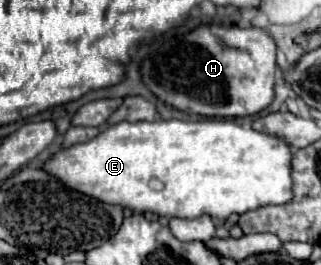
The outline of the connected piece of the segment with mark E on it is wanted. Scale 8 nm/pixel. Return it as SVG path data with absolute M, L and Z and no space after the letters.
M203 118L203 120L155 120L155 122L119 122L115 126L109 126L107 130L103 130L99 136L95 136L91 142L85 142L85 144L73 144L71 148L63 148L59 152L55 152L53 156L49 156L43 164L43 170L61 180L67 188L75 188L77 192L83 192L91 198L97 198L97 200L103 200L107 204L121 204L123 208L129 208L133 212L155 212L159 216L167 216L167 218L197 218L201 214L209 214L213 218L221 218L225 220L229 214L237 212L237 214L243 214L243 212L249 212L249 210L255 210L255 208L261 208L265 204L285 204L293 198L293 192L291 192L291 156L293 156L293 150L289 148L289 144L277 136L269 136L269 134L263 134L263 132L257 132L253 128L243 128L239 124L235 124L233 120L217 120L217 118Z

